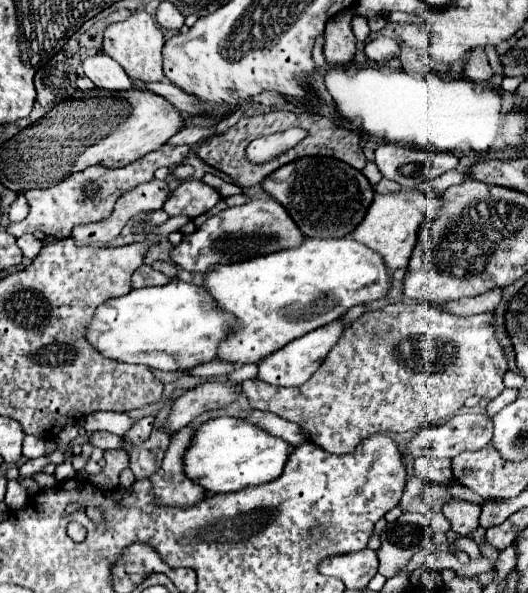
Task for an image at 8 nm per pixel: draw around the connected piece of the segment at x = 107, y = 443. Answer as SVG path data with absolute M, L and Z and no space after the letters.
M108 431L90 433L88 439L92 441L94 447L100 447L100 449L122 449L122 437L114 435L114 433L108 433Z

